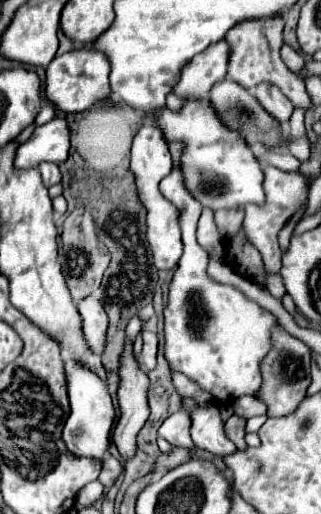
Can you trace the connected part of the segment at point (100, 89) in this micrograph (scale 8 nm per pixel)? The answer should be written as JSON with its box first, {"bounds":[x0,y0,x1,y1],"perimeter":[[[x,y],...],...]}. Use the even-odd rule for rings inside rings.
{"bounds":[46,48,110,112],"perimeter":[[[78,48],[66,52],[62,56],[56,56],[46,68],[46,98],[60,112],[84,112],[96,102],[110,96],[108,74],[110,74],[110,64],[104,54],[92,48]]]}

